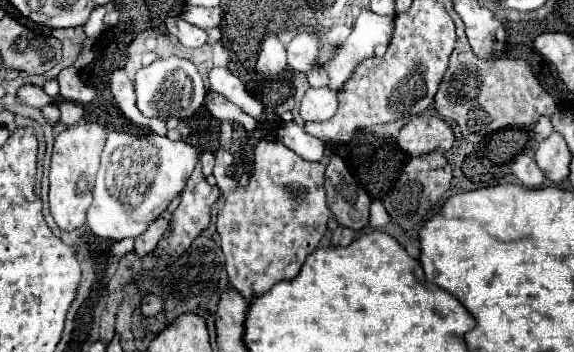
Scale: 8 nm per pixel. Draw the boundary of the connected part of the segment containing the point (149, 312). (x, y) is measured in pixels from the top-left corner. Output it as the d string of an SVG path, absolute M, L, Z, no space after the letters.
M145 296L141 302L141 314L143 316L155 316L161 312L163 300L159 296Z

